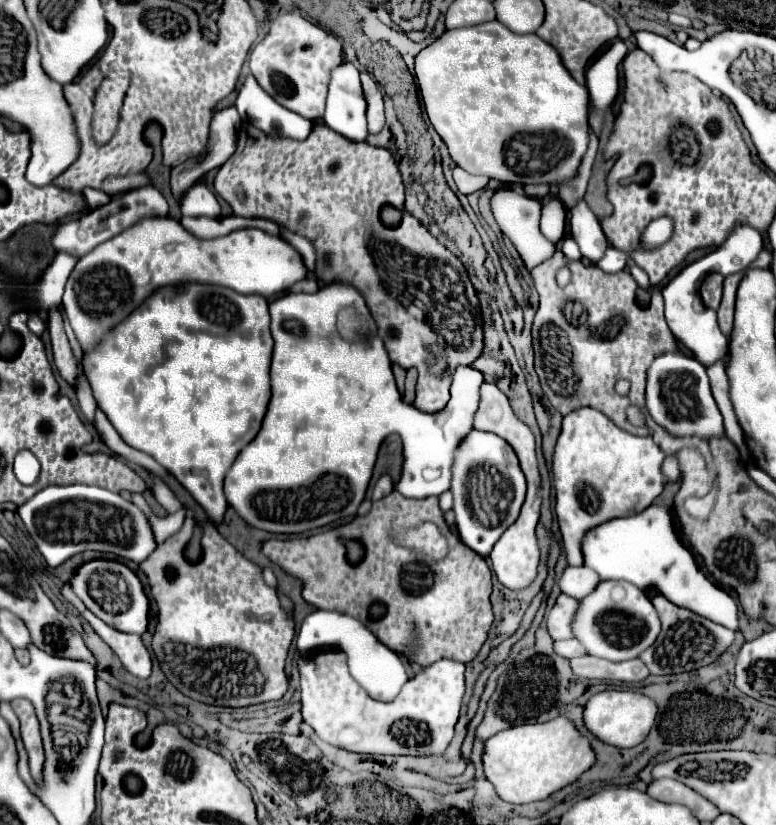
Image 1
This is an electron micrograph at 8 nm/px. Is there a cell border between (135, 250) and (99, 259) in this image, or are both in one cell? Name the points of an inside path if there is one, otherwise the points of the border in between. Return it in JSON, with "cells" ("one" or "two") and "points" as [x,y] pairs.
{"cells":"one","points":[[119,261]]}

